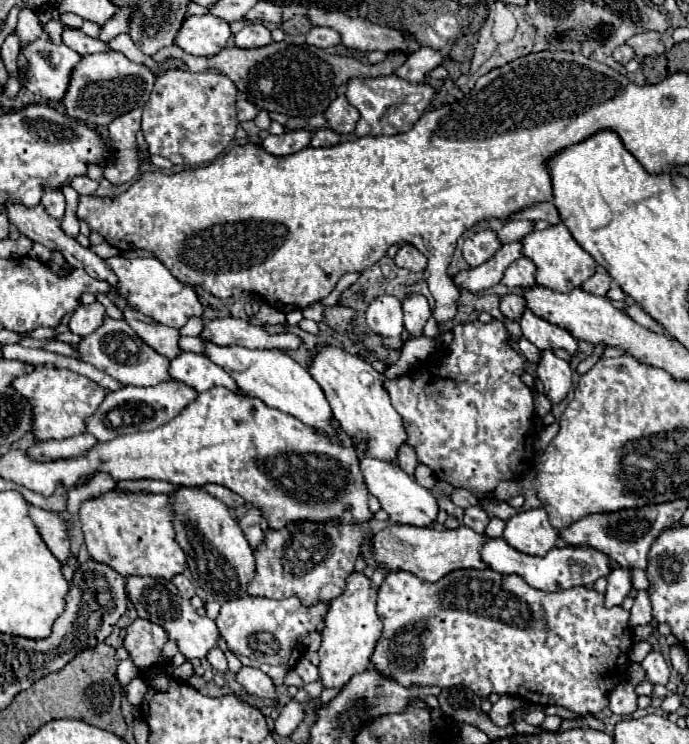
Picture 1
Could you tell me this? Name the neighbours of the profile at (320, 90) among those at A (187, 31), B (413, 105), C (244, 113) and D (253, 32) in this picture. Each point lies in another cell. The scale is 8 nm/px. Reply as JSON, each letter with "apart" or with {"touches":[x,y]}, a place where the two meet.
{"A":{"touches":[218,52]},"B":{"touches":[365,77]},"C":{"touches":[252,102]},"D":{"touches":[253,47]}}

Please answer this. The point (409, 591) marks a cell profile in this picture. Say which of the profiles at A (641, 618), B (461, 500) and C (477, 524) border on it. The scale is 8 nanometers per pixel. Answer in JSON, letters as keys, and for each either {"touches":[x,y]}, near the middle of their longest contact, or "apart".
{"A":{"touches":[628,620]},"B":"apart","C":"apart"}

